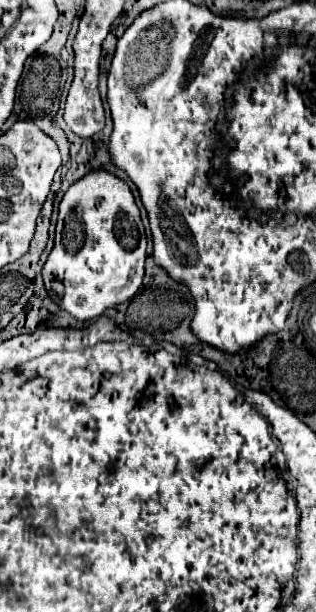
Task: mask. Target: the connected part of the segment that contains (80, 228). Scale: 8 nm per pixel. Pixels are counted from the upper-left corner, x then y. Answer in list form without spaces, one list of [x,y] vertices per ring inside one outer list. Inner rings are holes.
[[[92,171],[60,201],[54,249],[44,263],[42,279],[48,293],[54,291],[54,283],[62,285],[58,305],[84,323],[128,301],[140,289],[144,259],[146,233],[128,185],[106,171]]]

